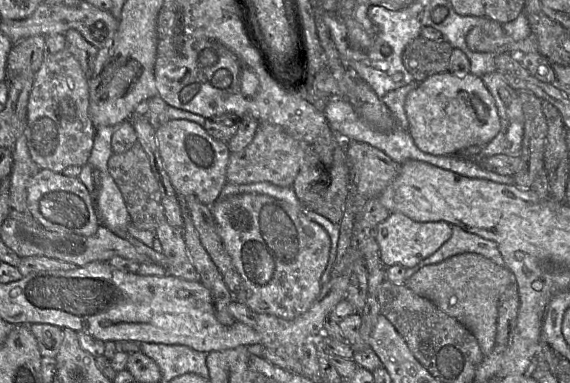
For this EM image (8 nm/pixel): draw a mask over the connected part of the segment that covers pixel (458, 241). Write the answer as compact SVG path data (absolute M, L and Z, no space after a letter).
M450 224L450 227L452 229L451 238L435 253L424 259L419 264L419 268L429 264L438 264L452 256L463 253L476 253L490 259L499 266L505 266L497 243L467 232L455 224Z

